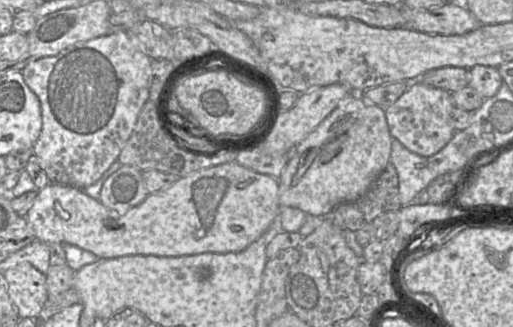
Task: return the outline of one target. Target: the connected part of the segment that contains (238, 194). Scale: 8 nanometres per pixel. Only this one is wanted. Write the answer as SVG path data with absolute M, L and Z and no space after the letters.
M233 161L180 177L171 186L148 194L143 202L127 211L109 209L79 188L48 184L37 191L25 217L35 240L46 244L67 243L89 251L100 259L112 259L128 255L179 257L201 253L240 252L276 227L279 210L278 180Z

